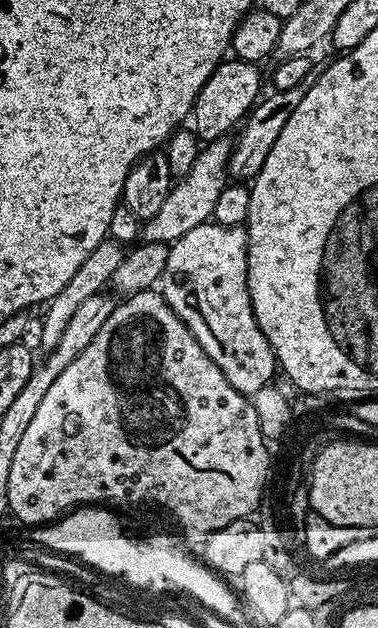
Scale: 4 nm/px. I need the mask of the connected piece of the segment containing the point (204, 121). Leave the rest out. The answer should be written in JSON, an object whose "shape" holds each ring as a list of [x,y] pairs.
{"shape":[[[224,59],[219,66],[205,79],[205,87],[197,95],[195,105],[191,108],[190,128],[194,129],[200,142],[206,143],[219,138],[226,138],[231,128],[238,126],[255,108],[260,100],[259,88],[263,85],[263,77],[259,74],[260,66],[254,61]]]}

